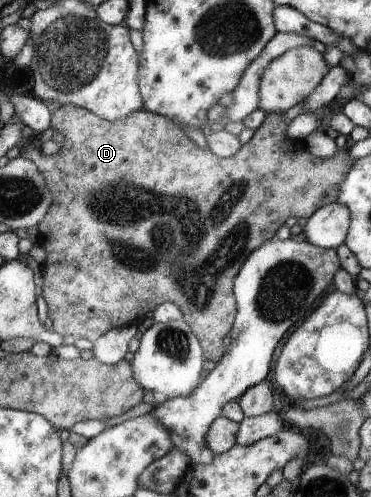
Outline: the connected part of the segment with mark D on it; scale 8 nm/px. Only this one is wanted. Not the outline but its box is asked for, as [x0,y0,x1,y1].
[19,105,355,363]

